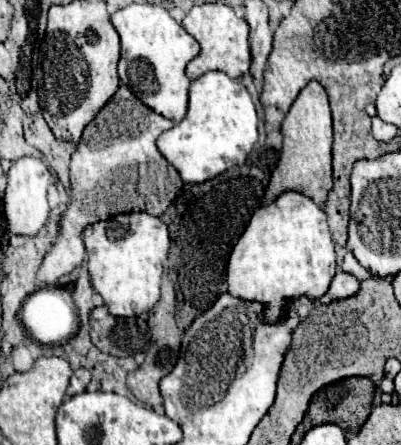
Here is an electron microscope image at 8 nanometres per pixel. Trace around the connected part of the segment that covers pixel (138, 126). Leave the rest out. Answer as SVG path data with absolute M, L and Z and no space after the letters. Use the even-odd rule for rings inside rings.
M122 84L116 90L116 94L108 100L108 104L100 110L100 114L84 128L82 140L78 142L70 164L72 200L68 204L68 210L62 214L60 234L38 270L38 280L42 284L52 286L58 278L70 274L76 266L82 264L86 248L80 242L80 236L88 224L108 220L114 214L116 204L118 214L142 212L142 206L136 200L136 180L140 164L138 150L156 150L156 138L172 126L172 120L144 106L128 90L128 86Z

